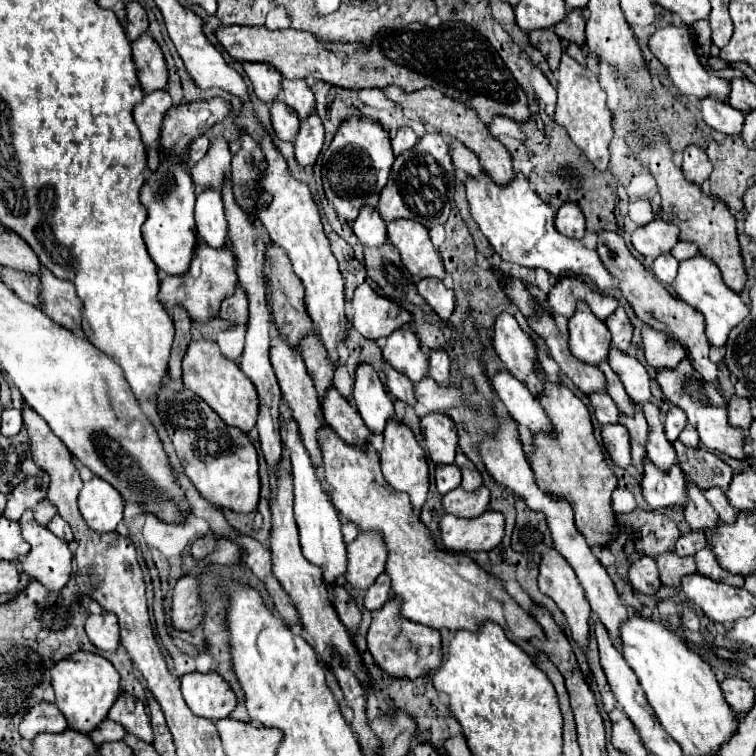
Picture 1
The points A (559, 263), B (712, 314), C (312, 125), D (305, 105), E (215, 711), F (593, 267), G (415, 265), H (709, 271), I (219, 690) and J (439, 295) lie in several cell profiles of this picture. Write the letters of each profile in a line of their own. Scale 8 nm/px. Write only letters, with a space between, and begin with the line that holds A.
A F
B H
C
D
E I
G
J

